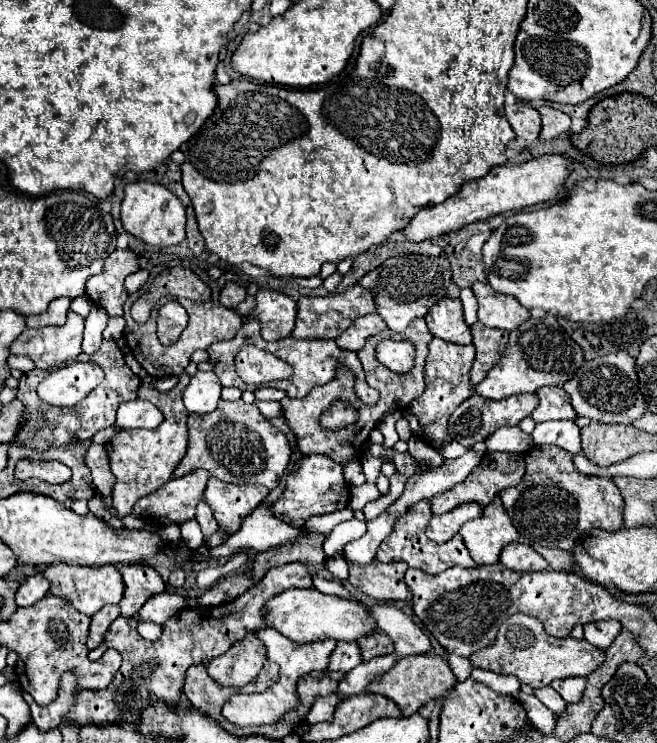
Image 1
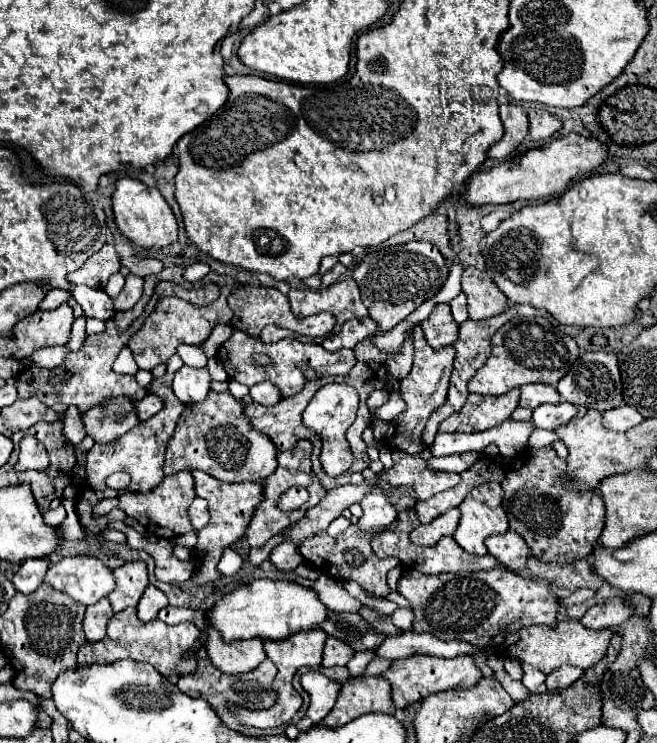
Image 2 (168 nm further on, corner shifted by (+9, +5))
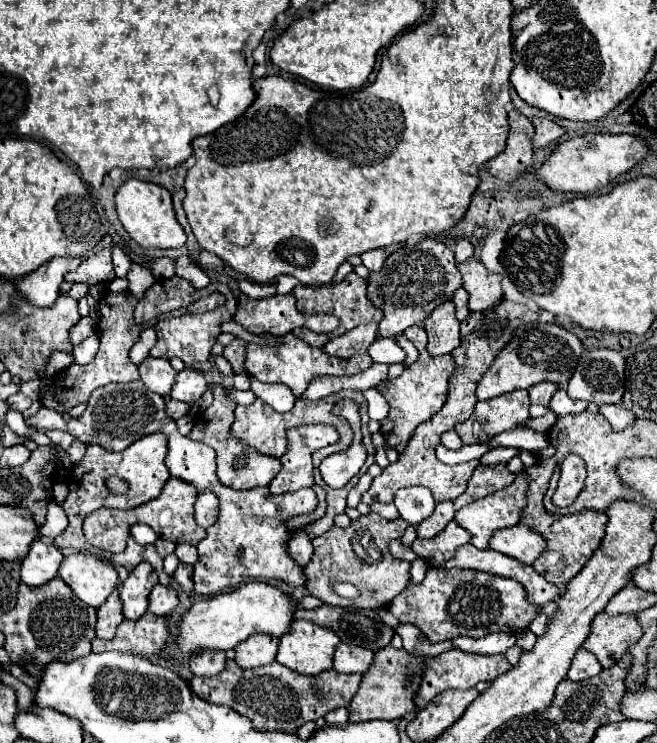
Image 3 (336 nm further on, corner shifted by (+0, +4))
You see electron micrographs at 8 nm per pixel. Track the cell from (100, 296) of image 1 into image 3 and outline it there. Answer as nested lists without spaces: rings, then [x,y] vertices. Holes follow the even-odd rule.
[[[104,248],[92,254],[77,269],[65,275],[65,280],[68,282],[84,283],[88,286],[110,284],[114,278],[116,274],[112,268],[112,248]]]

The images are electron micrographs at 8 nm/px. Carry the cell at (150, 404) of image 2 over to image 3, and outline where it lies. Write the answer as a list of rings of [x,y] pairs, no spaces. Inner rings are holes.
[[[166,400],[166,412],[168,416],[172,416],[174,420],[178,420],[180,416],[184,416],[188,410],[188,406],[184,402],[178,402],[178,400]]]

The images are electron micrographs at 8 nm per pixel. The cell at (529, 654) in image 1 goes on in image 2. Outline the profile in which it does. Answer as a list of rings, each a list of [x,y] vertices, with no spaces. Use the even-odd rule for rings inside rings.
[[[567,619],[557,623],[555,627],[523,627],[517,633],[511,633],[503,641],[503,655],[531,663],[533,667],[539,667],[545,675],[549,675],[553,669],[561,665],[575,665],[581,669],[593,667],[597,661],[603,659],[609,641],[613,637],[613,629],[587,629],[579,619]]]

